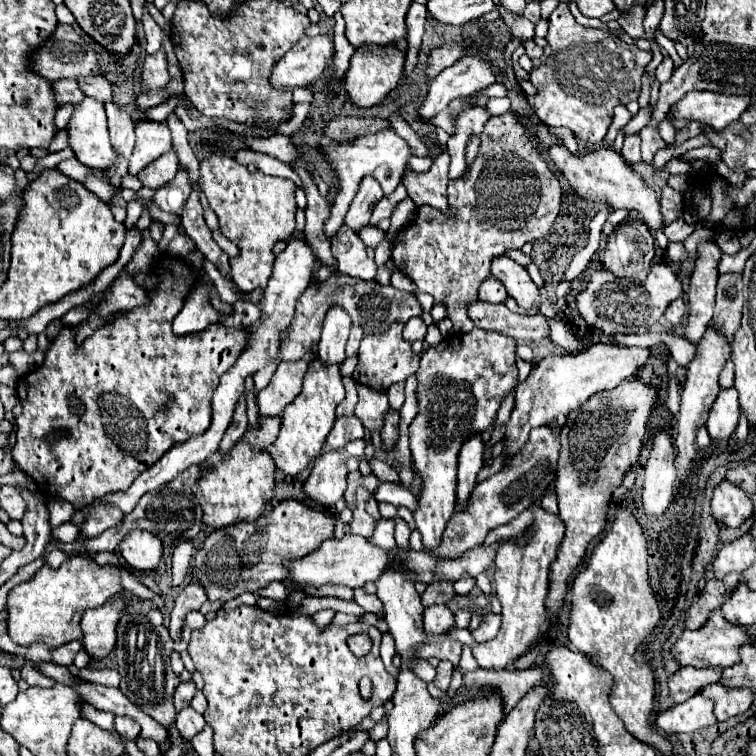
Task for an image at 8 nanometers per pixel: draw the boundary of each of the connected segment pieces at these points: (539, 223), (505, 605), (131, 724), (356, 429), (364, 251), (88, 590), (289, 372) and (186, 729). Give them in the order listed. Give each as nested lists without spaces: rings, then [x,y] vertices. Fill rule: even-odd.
[[[512,112],[494,116],[486,122],[480,134],[478,156],[468,166],[468,170],[450,184],[464,184],[464,198],[458,200],[462,204],[456,204],[450,216],[436,212],[436,208],[428,204],[418,206],[412,224],[406,224],[392,240],[392,262],[400,272],[414,280],[420,292],[432,294],[434,302],[446,306],[448,318],[454,322],[456,332],[470,332],[474,328],[474,322],[468,316],[468,306],[478,300],[478,286],[482,280],[486,280],[486,276],[490,276],[492,256],[500,256],[510,248],[522,248],[526,242],[544,238],[554,218],[558,216],[562,190],[558,178],[532,148],[526,130],[520,126]]]
[[[532,504],[530,510],[534,514],[534,524],[530,524],[520,536],[502,540],[496,550],[494,582],[496,594],[502,604],[502,628],[498,636],[488,642],[470,642],[470,632],[466,628],[452,628],[450,632],[442,634],[442,638],[452,638],[468,644],[476,662],[484,670],[512,668],[514,662],[534,646],[534,642],[542,636],[542,630],[548,626],[548,608],[544,600],[550,588],[550,564],[556,560],[556,552],[560,542],[564,540],[566,526],[558,514],[552,514],[538,504]],[[518,538],[522,538],[524,544],[518,544]]]
[[[116,716],[114,720],[114,726],[116,726],[116,732],[128,740],[136,740],[138,738],[138,732],[140,732],[140,726],[136,724],[136,720],[132,718],[126,718],[126,716]]]
[[[356,416],[350,418],[336,418],[328,438],[326,438],[326,448],[330,450],[340,450],[344,448],[348,442],[358,440],[364,436],[364,426],[360,424],[360,420]]]
[[[346,224],[332,238],[332,254],[336,258],[338,272],[362,280],[372,280],[376,276],[374,250],[368,248]]]
[[[72,558],[58,570],[42,566],[30,580],[14,586],[8,594],[8,634],[20,646],[46,642],[48,648],[58,648],[82,636],[80,616],[88,608],[102,606],[110,596],[122,592],[120,572],[116,566],[98,566],[96,562]]]
[[[308,352],[304,360],[280,362],[270,384],[258,392],[258,412],[262,418],[276,418],[282,414],[286,404],[290,404],[302,390],[302,380],[312,362],[314,354]]]
[[[184,708],[176,714],[176,728],[184,740],[192,740],[204,728],[204,716],[198,714],[194,708]]]

